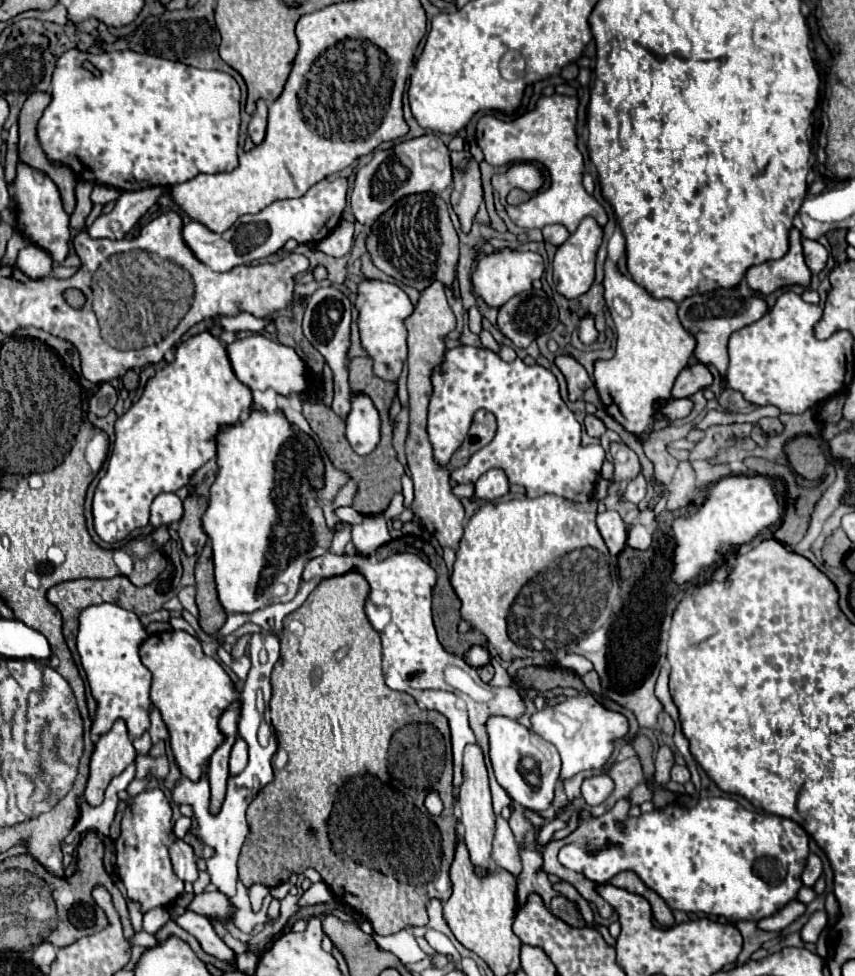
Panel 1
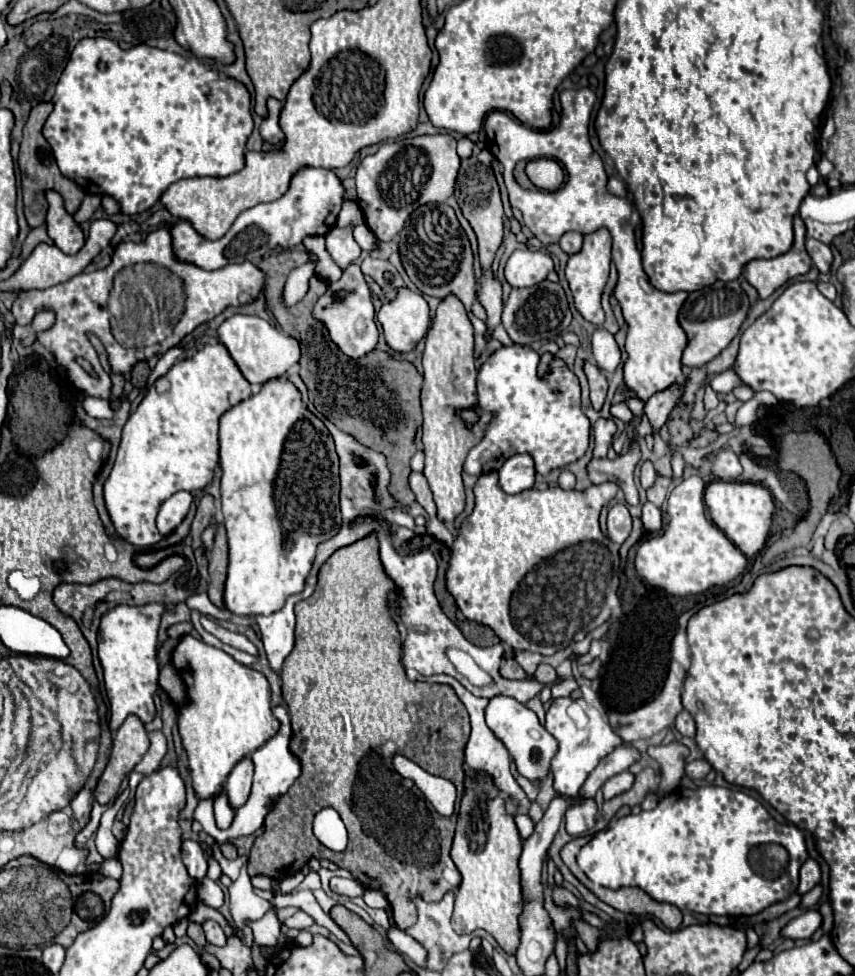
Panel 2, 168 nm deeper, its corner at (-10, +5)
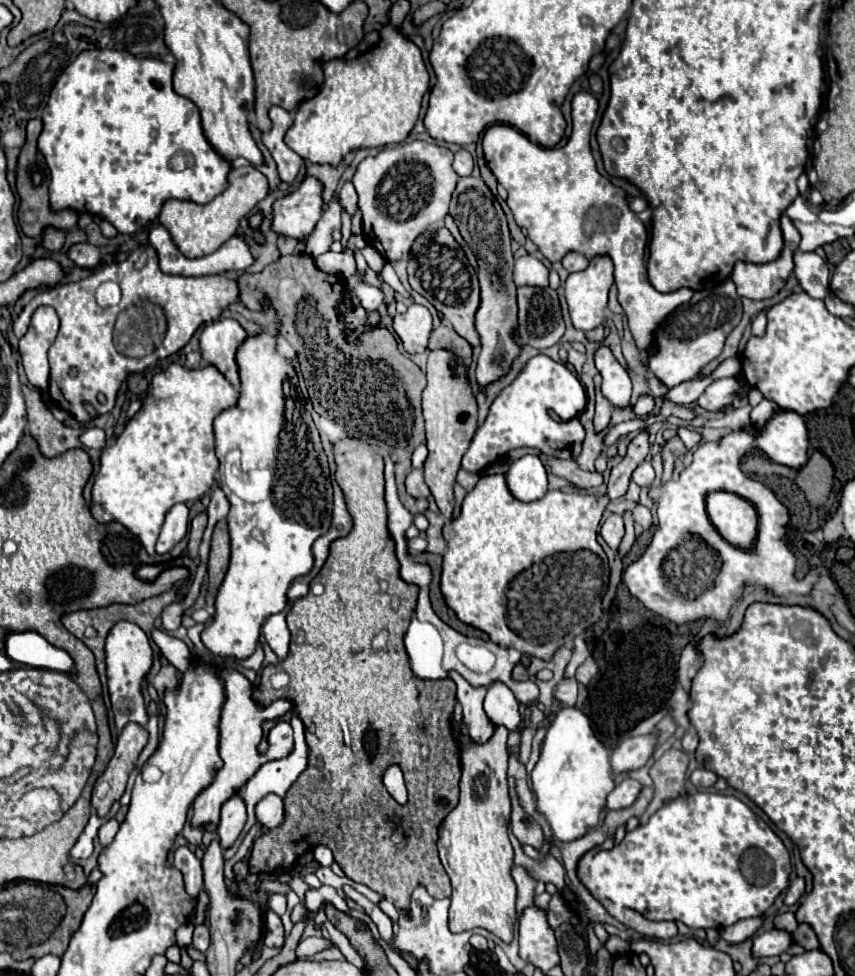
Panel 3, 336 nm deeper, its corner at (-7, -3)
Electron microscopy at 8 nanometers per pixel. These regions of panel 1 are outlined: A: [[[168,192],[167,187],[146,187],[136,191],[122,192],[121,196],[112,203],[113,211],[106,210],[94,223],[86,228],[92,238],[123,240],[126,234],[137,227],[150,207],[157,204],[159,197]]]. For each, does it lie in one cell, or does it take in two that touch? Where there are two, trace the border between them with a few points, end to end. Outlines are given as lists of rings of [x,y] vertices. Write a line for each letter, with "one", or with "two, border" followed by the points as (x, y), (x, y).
A: one

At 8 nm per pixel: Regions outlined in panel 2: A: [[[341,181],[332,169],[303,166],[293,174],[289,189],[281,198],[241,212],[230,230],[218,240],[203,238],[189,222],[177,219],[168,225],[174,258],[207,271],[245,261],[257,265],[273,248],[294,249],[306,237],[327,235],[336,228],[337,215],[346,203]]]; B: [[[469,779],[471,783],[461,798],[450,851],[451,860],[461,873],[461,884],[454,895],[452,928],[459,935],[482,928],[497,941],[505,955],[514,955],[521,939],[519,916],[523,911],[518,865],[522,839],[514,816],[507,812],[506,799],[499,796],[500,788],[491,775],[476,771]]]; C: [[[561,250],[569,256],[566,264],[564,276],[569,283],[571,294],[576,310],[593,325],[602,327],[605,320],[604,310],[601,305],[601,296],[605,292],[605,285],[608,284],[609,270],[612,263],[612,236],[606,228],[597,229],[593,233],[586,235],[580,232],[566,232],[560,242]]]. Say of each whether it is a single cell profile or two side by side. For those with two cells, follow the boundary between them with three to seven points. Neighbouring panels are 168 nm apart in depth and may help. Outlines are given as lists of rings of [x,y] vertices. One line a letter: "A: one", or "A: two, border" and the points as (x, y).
A: one
B: one
C: two, border (584, 235), (581, 249), (569, 256)

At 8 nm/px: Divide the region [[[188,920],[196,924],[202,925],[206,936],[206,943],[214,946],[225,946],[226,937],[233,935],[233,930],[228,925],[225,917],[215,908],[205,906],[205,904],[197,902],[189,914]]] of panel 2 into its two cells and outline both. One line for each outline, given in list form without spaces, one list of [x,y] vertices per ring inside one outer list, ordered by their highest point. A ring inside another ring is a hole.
[[[197,902],[196,905],[194,905],[192,912],[189,914],[188,920],[199,925],[203,925],[207,920],[213,920],[217,922],[219,926],[223,927],[226,937],[232,936],[234,933],[228,925],[225,917],[223,917],[217,909],[205,906],[205,904],[200,902]]]
[[[207,920],[202,925],[202,929],[206,936],[206,943],[213,944],[214,946],[225,946],[227,942],[226,935],[223,931],[223,927],[219,926],[217,922]]]

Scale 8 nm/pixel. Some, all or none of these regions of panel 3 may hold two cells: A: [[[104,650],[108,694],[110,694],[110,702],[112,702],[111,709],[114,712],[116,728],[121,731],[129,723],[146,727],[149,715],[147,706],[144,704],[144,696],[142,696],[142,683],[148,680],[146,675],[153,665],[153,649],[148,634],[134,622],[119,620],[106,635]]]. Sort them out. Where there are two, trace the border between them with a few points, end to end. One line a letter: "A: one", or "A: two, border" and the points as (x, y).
A: one

